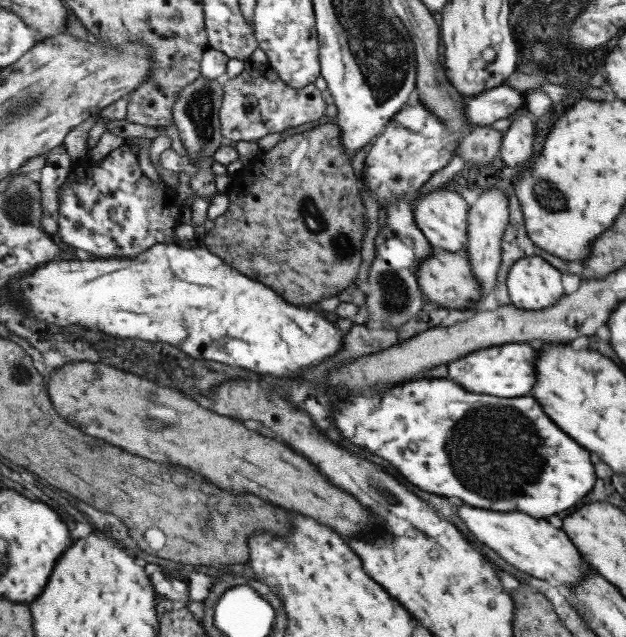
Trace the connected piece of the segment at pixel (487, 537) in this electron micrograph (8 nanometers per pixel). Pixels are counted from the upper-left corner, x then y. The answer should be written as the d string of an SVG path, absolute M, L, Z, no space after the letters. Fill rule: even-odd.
M462 504L457 508L457 517L463 520L479 542L491 547L507 564L541 580L554 578L566 587L581 582L585 562L577 547L559 528L522 512L495 512Z

